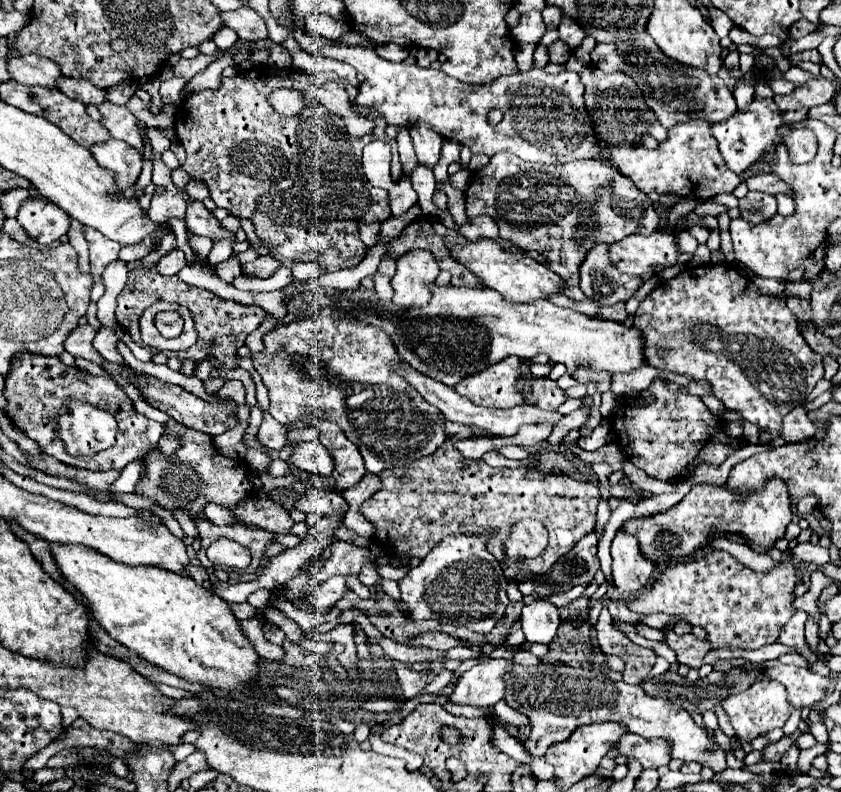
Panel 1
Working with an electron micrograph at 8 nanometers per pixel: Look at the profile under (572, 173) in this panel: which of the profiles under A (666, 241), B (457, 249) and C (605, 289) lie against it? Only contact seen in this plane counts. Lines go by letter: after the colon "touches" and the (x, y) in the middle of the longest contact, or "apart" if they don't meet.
A: touches (633, 234)
B: touches (557, 275)
C: touches (583, 262)

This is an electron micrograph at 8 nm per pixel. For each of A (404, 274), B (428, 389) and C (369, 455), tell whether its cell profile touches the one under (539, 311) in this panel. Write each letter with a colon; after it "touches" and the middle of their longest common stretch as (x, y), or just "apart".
A: touches (416, 306)
B: touches (425, 374)
C: touches (375, 327)

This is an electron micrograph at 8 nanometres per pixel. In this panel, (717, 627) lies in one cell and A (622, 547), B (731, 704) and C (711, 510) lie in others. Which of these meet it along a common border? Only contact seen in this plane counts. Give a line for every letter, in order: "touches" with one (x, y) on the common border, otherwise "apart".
A: touches (650, 581)
B: apart
C: touches (676, 560)

